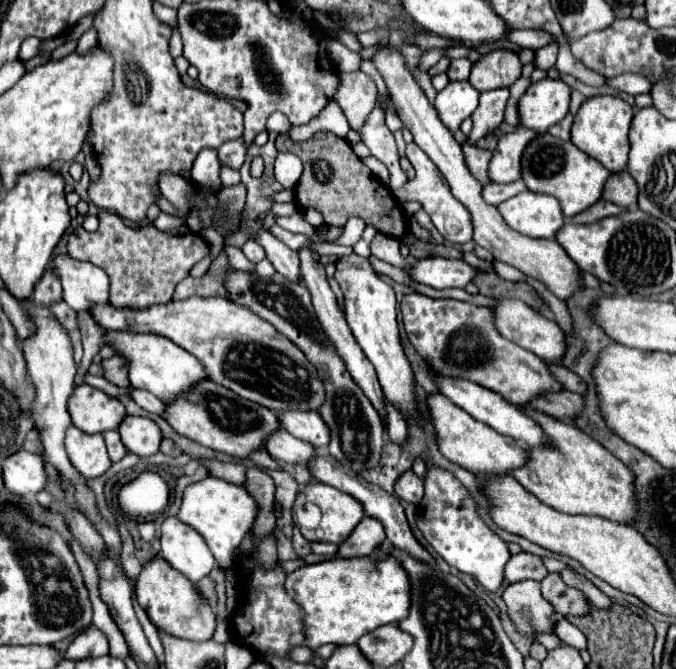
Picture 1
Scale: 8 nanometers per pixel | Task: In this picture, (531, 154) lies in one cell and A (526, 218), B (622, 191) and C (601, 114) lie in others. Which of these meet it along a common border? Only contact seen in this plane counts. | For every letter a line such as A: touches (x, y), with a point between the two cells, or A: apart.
A: touches (552, 196)
B: touches (604, 185)
C: touches (591, 156)

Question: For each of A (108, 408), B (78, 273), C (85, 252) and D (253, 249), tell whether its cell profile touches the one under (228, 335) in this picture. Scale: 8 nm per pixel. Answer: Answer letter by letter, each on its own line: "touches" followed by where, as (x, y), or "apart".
A: apart
B: touches (97, 303)
C: touches (138, 307)
D: apart

